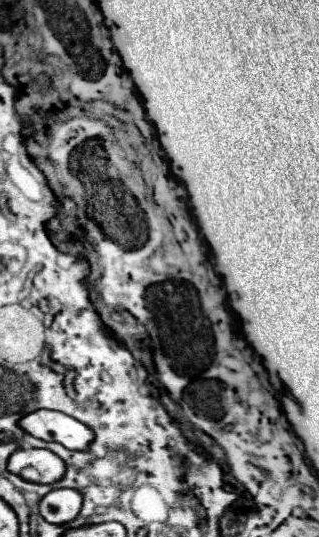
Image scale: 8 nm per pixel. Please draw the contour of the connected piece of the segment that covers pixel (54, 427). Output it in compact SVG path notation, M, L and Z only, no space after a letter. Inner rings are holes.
M37 410L27 414L19 420L19 426L31 436L59 442L73 452L89 450L95 440L95 432L87 424L55 410Z

